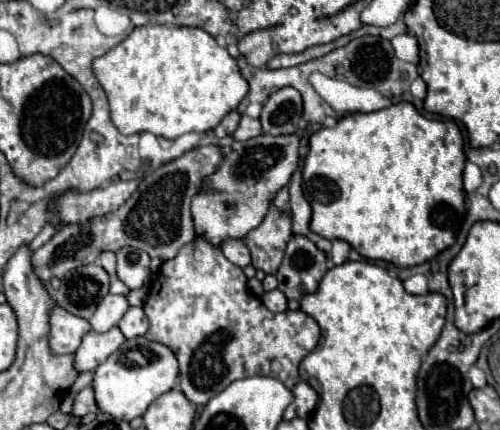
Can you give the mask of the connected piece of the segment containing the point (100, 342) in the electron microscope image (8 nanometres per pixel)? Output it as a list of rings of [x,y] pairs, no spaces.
[[[114,327],[114,329],[106,331],[106,333],[96,333],[96,331],[86,333],[84,339],[82,339],[82,343],[80,343],[80,347],[78,347],[78,351],[74,353],[74,357],[76,357],[76,369],[80,373],[96,369],[124,341],[126,341],[126,337],[122,337],[122,331],[118,327]]]

